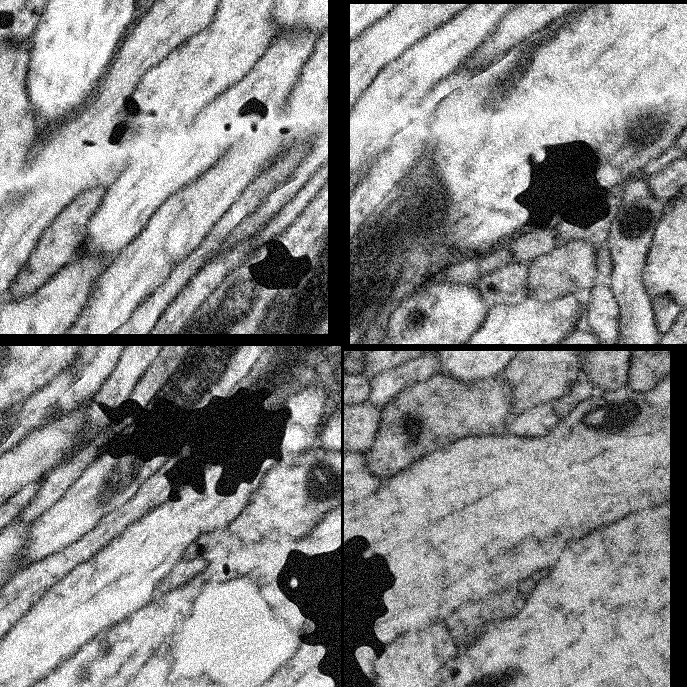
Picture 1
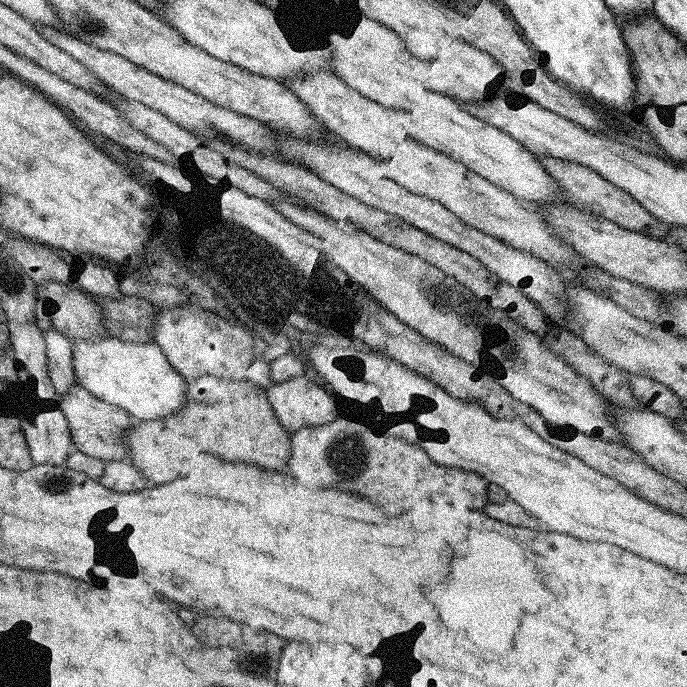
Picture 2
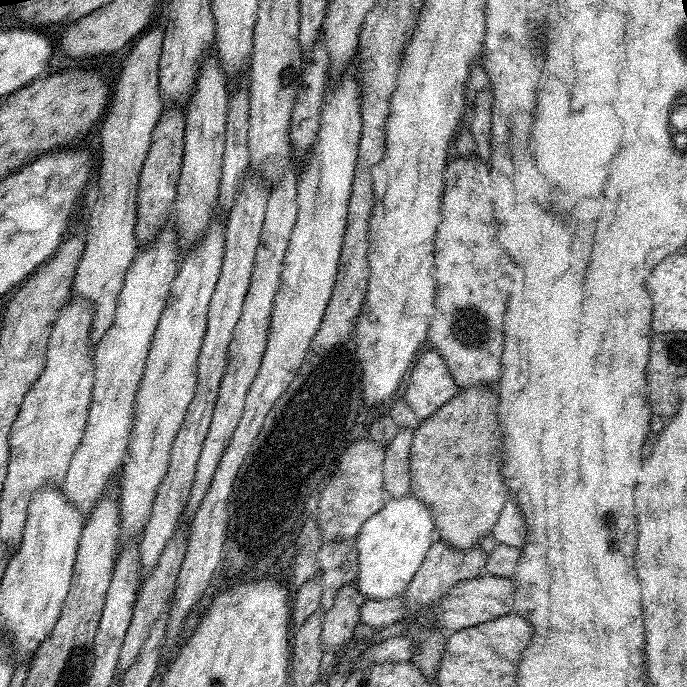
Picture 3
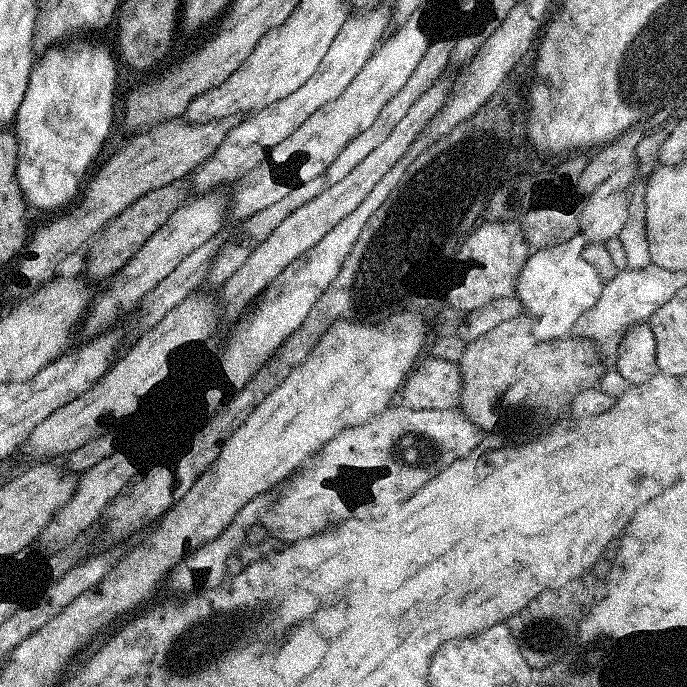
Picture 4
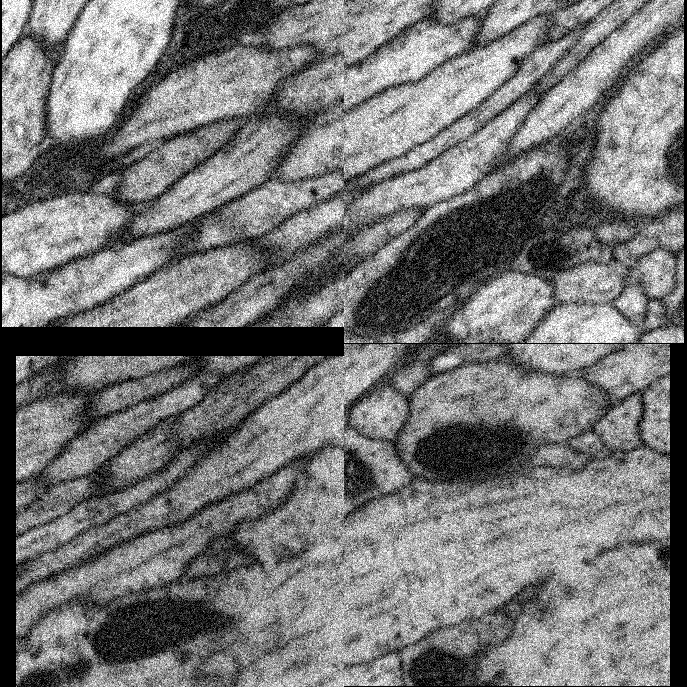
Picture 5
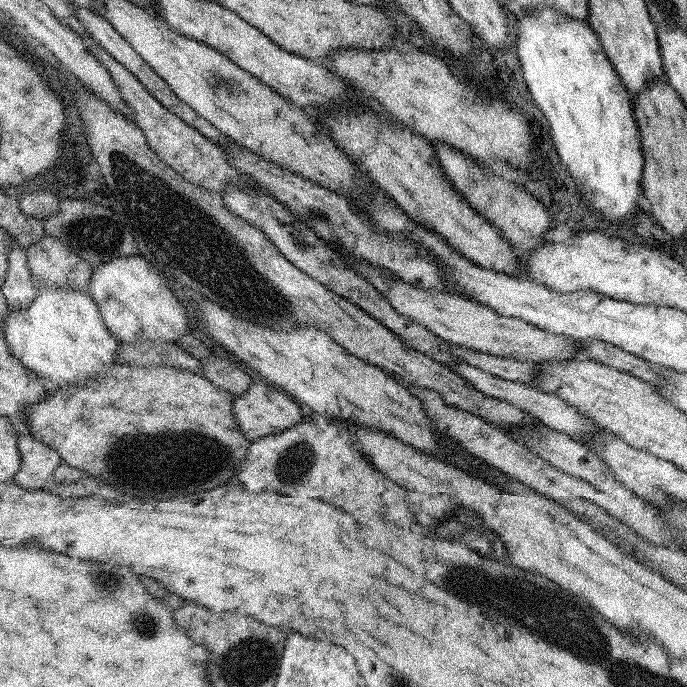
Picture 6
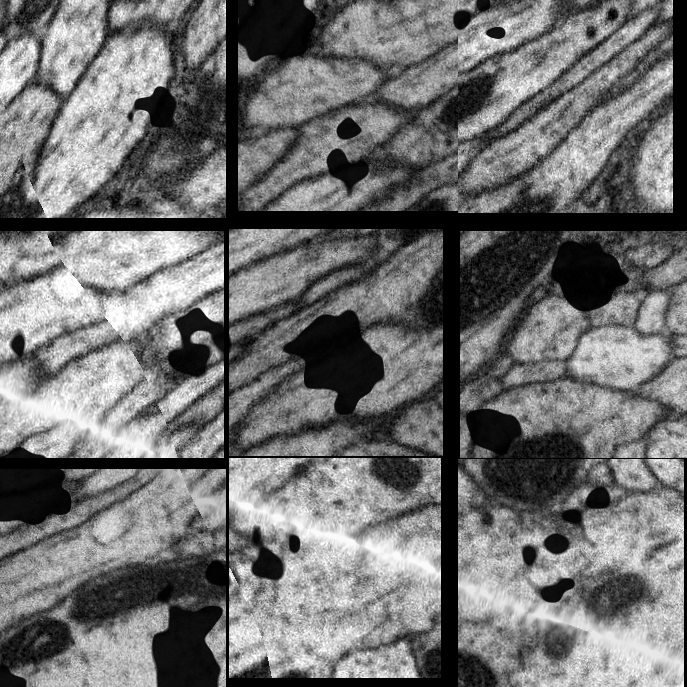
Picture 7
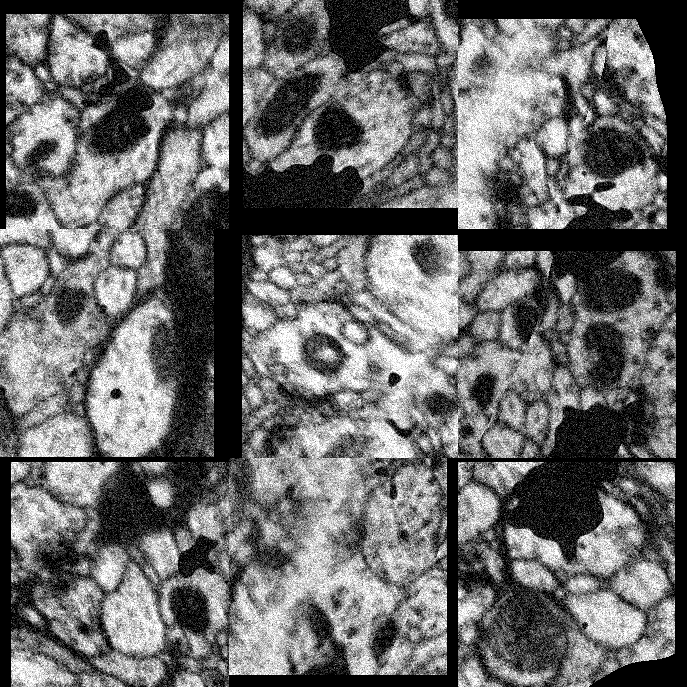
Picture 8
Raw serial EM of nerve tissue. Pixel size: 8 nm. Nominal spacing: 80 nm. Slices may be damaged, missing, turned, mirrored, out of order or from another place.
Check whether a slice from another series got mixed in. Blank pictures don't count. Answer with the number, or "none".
8

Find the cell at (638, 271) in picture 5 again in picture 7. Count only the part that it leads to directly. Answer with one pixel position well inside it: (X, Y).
(686, 310)

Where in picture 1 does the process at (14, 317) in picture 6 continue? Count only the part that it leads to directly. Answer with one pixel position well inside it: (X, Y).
(514, 334)

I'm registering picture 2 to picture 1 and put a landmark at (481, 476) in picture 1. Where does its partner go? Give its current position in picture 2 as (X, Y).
(205, 493)

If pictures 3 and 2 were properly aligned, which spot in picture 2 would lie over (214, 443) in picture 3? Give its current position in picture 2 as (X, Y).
(288, 208)

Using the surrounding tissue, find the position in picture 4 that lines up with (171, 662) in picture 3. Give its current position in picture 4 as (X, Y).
(535, 27)

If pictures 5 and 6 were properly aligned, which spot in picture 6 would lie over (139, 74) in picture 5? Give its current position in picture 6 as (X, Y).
(545, 99)

